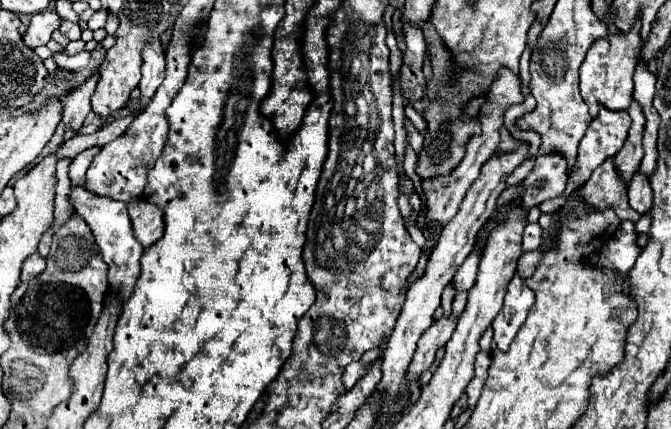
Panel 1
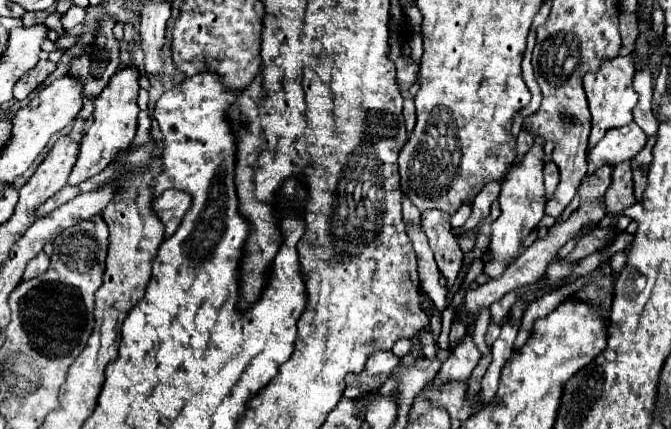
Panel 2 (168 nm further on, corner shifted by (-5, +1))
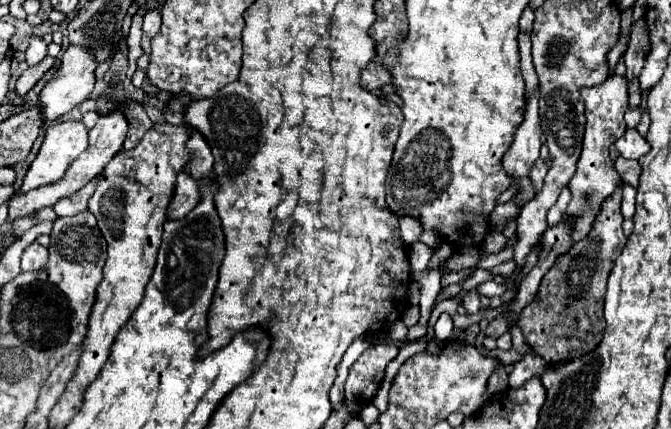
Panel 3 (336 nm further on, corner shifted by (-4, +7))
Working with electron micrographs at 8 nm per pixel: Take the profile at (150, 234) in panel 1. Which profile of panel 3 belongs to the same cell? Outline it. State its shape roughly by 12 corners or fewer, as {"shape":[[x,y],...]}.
{"shape":[[179,172],[169,220],[183,218],[199,202],[199,184]]}

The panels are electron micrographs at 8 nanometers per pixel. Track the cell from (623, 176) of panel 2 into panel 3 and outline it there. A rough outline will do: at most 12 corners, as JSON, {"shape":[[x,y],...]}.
{"shape":[[623,184],[519,314],[549,364],[603,338],[607,276],[627,240]]}

